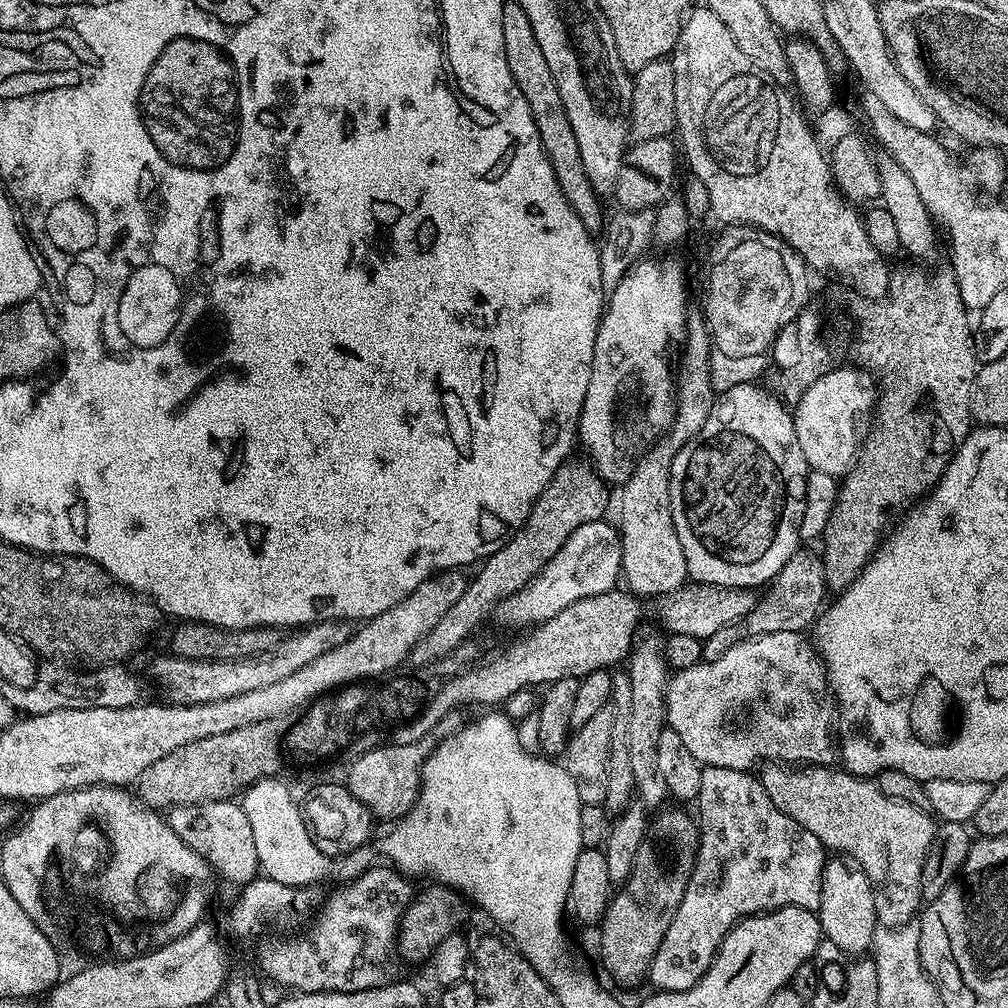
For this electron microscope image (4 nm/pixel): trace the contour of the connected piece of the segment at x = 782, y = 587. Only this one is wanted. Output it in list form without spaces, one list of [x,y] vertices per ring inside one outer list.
[[[797,550],[788,559],[786,566],[782,566],[782,570],[778,570],[772,583],[767,585],[768,596],[762,596],[757,601],[754,610],[744,617],[742,623],[726,626],[722,630],[718,630],[718,634],[703,641],[704,660],[713,660],[726,654],[726,650],[730,650],[730,646],[745,639],[746,633],[748,636],[761,636],[771,632],[804,632],[808,630],[808,627],[815,622],[816,615],[819,612],[821,615],[822,609],[825,607],[824,592],[829,591],[829,586],[824,577],[824,565],[821,557],[819,555],[811,556],[810,553],[804,551]]]

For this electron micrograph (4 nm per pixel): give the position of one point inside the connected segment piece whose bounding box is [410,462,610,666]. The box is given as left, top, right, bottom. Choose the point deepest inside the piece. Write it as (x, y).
(575, 495)

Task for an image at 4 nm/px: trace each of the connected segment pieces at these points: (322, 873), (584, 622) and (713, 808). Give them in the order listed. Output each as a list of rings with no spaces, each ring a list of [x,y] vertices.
[[[264,777],[243,791],[240,805],[250,821],[261,873],[269,880],[291,888],[322,882],[340,870],[341,861],[314,846],[305,826],[303,809],[289,788],[277,777]]]
[[[613,590],[566,606],[562,614],[535,625],[524,634],[529,636],[514,641],[497,656],[492,656],[489,660],[481,659],[456,676],[448,677],[441,690],[433,695],[431,701],[425,703],[420,715],[395,729],[395,743],[420,744],[423,736],[443,716],[466,704],[500,706],[515,692],[529,689],[532,686],[530,684],[547,686],[567,676],[579,678],[588,672],[611,669],[616,666],[611,664],[616,664],[619,660],[620,663],[627,661],[638,636],[636,627],[640,624],[640,604],[641,601],[627,591]]]
[[[704,766],[700,773],[700,849],[696,851],[696,865],[678,906],[678,914],[674,914],[670,930],[666,930],[666,938],[662,938],[662,946],[658,946],[658,954],[654,954],[646,977],[647,983],[652,983],[651,987],[658,992],[689,992],[712,965],[720,943],[736,925],[736,921],[746,916],[772,912],[775,908],[795,906],[816,910],[820,906],[822,870],[826,859],[824,843],[814,838],[810,830],[778,810],[778,806],[770,802],[766,790],[751,771],[739,772],[722,766]]]

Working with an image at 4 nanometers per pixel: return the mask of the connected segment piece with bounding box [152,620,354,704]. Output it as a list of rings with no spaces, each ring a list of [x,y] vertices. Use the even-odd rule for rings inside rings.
[[[319,620],[317,624],[309,624],[295,634],[285,635],[278,646],[274,646],[274,650],[241,660],[187,660],[161,655],[161,660],[152,664],[152,676],[173,704],[205,704],[229,700],[236,694],[247,694],[250,690],[259,690],[261,686],[282,682],[282,678],[290,678],[294,670],[302,670],[302,666],[326,654],[326,650],[342,646],[342,642],[349,640],[353,634],[353,625],[347,620]]]

